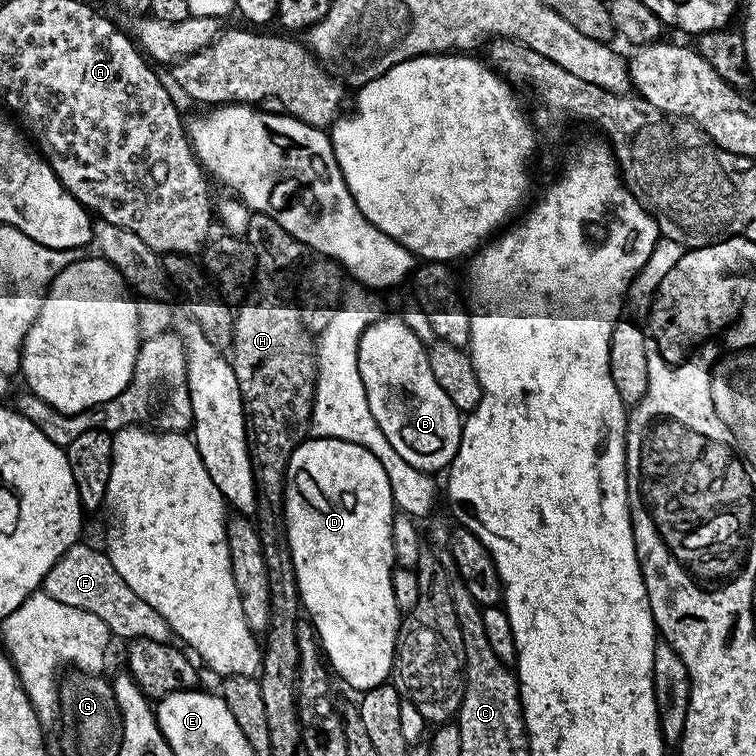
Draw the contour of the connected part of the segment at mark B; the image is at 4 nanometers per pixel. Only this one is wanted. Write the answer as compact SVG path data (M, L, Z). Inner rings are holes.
M404 318L384 319L374 320L360 339L360 373L366 398L370 402L370 414L374 414L374 422L378 422L390 446L394 446L394 450L398 450L398 454L402 454L410 466L423 472L439 473L439 468L440 471L447 469L452 463L460 445L462 413L456 409L454 402L450 402L450 398L446 398L446 390L442 390L434 379L434 370L430 370L428 357L429 345L419 340Z

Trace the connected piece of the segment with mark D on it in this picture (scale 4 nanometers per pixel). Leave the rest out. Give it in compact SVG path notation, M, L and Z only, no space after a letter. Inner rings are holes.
M318 436L306 438L290 454L284 475L284 527L298 574L300 602L307 619L312 619L311 627L331 671L360 694L391 677L396 657L402 613L395 604L391 585L396 558L392 545L393 515L390 478L386 478L382 462L370 450L354 442Z

